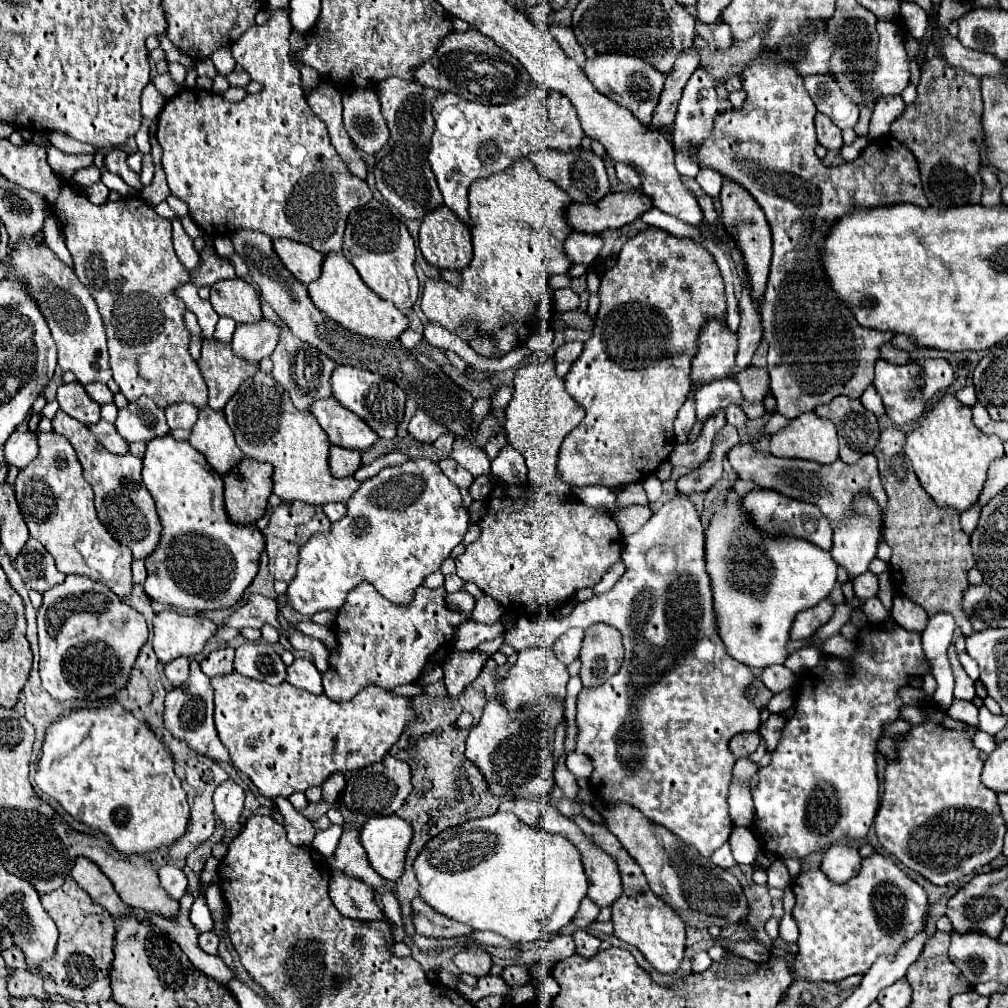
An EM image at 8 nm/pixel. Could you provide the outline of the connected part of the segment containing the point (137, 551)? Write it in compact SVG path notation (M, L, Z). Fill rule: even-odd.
M58 411L58 413L54 415L52 427L54 427L56 433L64 435L64 437L72 443L72 447L74 447L80 463L82 463L84 479L86 479L86 481L92 485L92 489L94 489L98 519L100 519L102 525L108 529L108 533L110 533L118 543L130 547L134 559L144 559L146 555L150 555L150 553L156 549L156 545L158 545L160 531L162 531L162 529L160 529L160 521L158 521L158 515L156 515L154 499L152 499L152 495L148 493L148 489L144 487L144 483L142 483L142 479L140 479L142 459L140 459L140 457L134 457L134 455L130 455L130 453L126 453L126 455L112 455L110 451L106 451L106 449L96 441L96 437L88 431L86 425L78 423L78 421L72 419L70 415L66 415L64 411Z

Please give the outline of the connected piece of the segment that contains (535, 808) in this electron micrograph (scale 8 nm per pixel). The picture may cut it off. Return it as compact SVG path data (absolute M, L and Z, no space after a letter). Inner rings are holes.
M518 799L518 801L504 801L500 805L500 811L510 811L514 813L520 821L524 821L526 825L536 827L538 819L540 819L540 811L542 811L542 803L534 801L534 799Z

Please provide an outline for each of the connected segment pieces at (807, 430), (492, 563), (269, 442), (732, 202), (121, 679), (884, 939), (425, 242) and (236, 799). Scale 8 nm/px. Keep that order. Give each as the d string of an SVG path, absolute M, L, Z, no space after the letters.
M814 411L802 413L770 437L770 453L776 457L810 459L828 465L838 459L836 427Z
M494 485L486 499L486 515L480 519L482 535L476 543L468 545L456 561L456 575L472 581L478 589L498 601L504 611L522 615L548 615L568 603L582 587L594 587L608 569L620 561L624 537L612 515L602 509L586 507L582 501L546 495L534 491L529 485Z
M258 371L254 375L254 379L246 381L238 389L238 393L228 401L228 405L224 407L224 415L226 415L228 425L232 427L232 431L236 435L236 443L242 449L242 453L248 459L264 461L264 463L270 463L274 467L274 473L272 473L274 493L282 501L304 501L310 505L326 505L332 501L346 503L352 497L352 493L356 493L356 489L360 487L360 483L356 485L354 477L336 479L330 475L330 471L328 471L328 437L326 437L324 429L318 425L318 421L310 413L298 411L292 405L290 395L280 385L276 385L268 373Z
M724 179L720 199L722 199L722 223L724 223L726 231L738 241L738 247L744 255L746 271L748 271L748 277L750 277L752 297L754 297L754 301L760 301L760 297L766 289L768 267L770 267L770 257L772 257L772 231L770 231L770 225L768 225L760 205L754 201L754 197L742 185L736 185L736 181Z
M68 575L62 585L44 593L38 611L40 679L52 699L98 701L124 689L132 665L148 639L144 617L108 587L82 575Z
M880 853L862 861L862 869L848 883L836 885L820 869L800 873L792 881L796 905L792 917L800 929L792 973L804 981L838 983L850 975L868 973L878 957L896 957L896 949L924 929L928 897L896 863Z
M440 207L422 219L420 251L438 269L464 271L472 261L472 235L448 207Z
M224 781L214 793L214 809L218 819L224 823L222 843L230 845L242 831L242 811L244 811L244 791L234 781Z

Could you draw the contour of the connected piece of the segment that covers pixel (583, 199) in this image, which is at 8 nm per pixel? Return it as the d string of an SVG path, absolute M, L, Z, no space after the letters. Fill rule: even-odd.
M546 149L544 153L530 153L528 159L536 165L540 175L552 183L556 183L560 189L564 189L572 201L578 203L596 203L600 201L608 191L608 177L606 177L606 167L602 157L598 157L590 149L568 149L568 151L558 151L558 149Z

